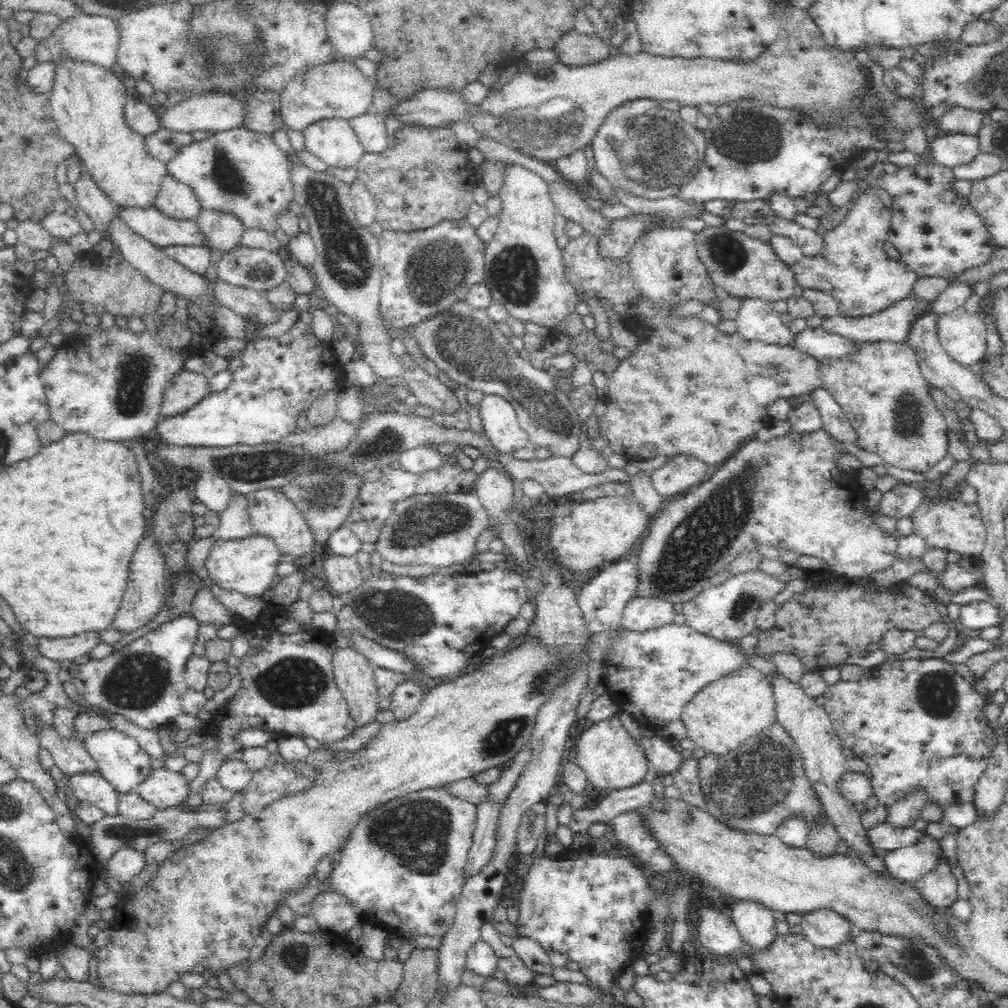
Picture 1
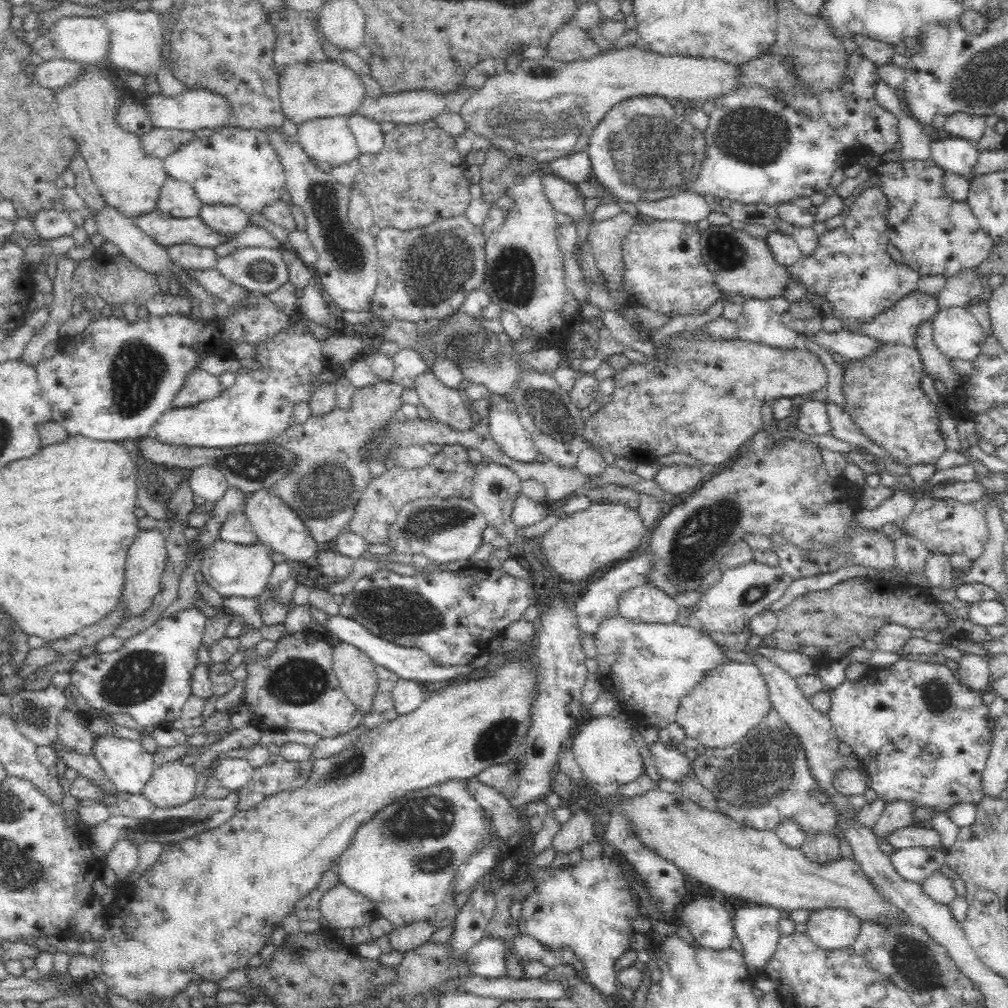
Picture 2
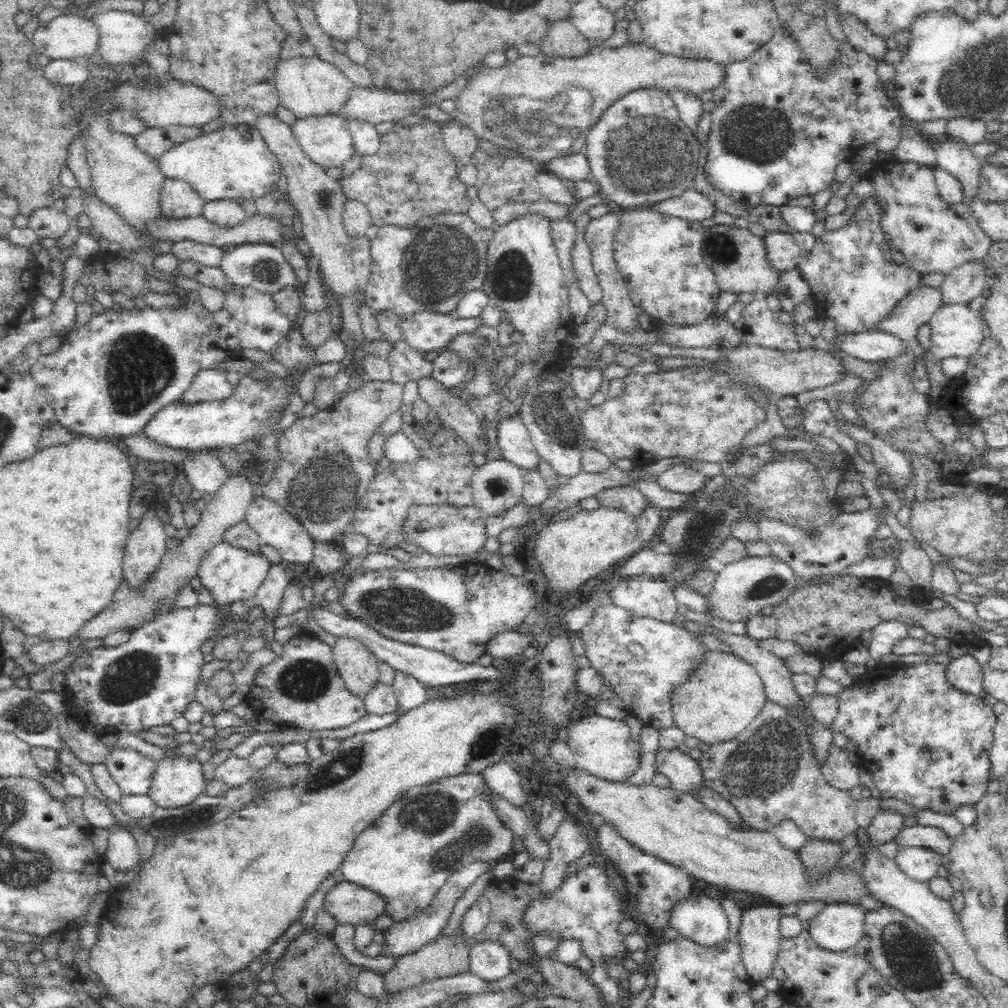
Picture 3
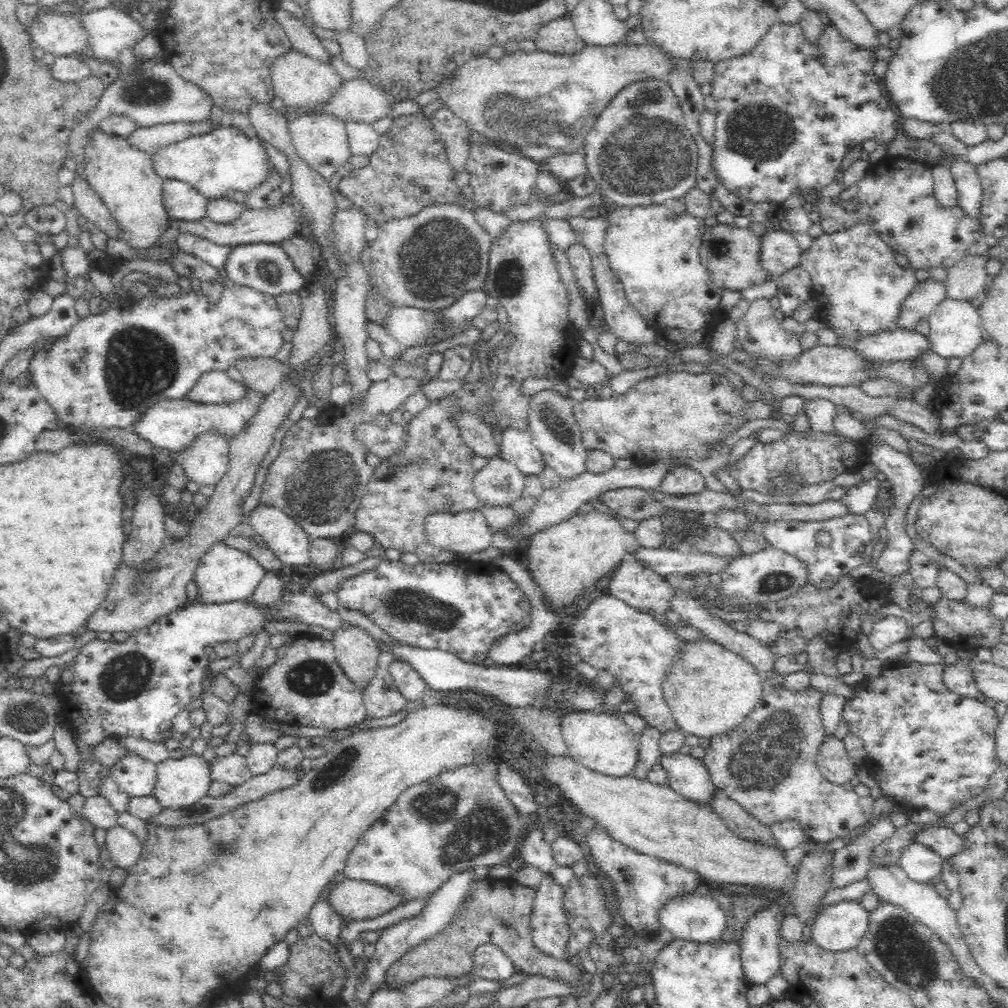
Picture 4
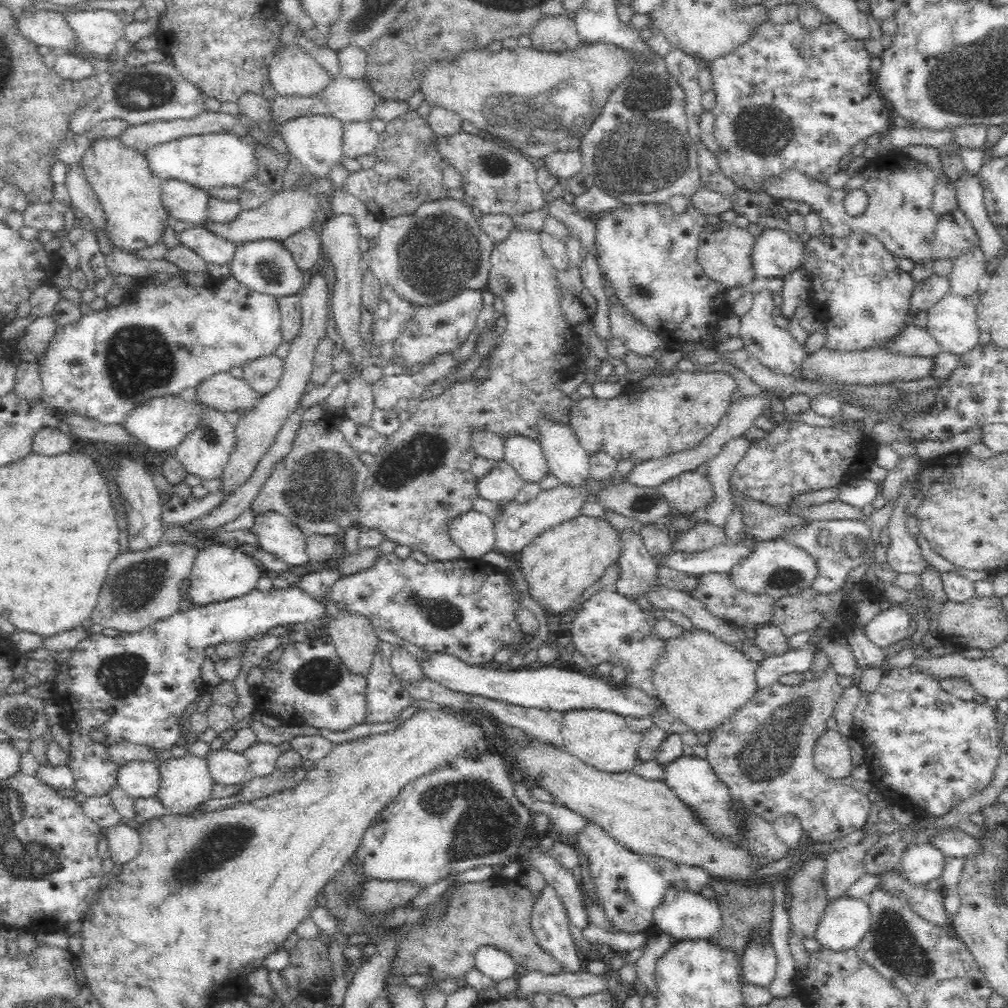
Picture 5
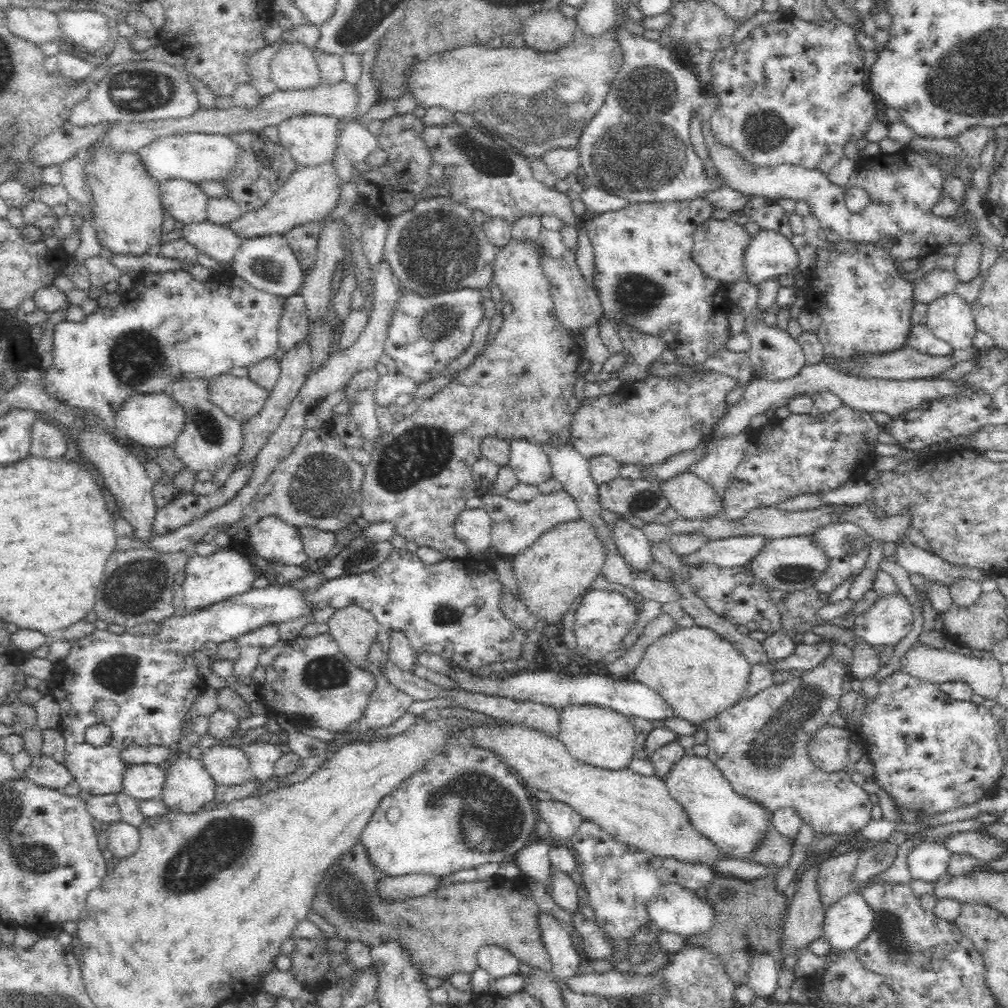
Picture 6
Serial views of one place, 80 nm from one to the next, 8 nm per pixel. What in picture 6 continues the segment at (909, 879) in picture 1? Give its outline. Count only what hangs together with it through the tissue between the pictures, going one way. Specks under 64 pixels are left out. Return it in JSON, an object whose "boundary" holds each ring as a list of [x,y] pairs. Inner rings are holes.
{"boundary":[[[924,841],[918,843],[908,854],[907,862],[914,880],[934,882],[948,873],[953,853],[944,842]]]}

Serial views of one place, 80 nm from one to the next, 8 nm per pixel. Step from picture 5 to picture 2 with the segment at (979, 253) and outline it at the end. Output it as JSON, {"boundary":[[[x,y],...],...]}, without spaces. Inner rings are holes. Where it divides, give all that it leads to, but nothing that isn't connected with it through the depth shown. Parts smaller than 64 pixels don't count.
{"boundary":[[[976,267],[956,272],[946,280],[944,288],[937,294],[939,308],[970,306],[974,298],[983,294],[982,286],[986,281],[987,277]]]}

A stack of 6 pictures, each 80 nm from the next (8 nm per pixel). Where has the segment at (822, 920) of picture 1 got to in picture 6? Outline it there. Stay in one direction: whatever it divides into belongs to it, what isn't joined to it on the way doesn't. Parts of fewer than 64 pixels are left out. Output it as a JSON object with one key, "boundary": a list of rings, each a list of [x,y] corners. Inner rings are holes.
{"boundary":[[[852,890],[825,911],[822,936],[830,942],[833,952],[855,950],[856,946],[872,932],[874,926],[874,909],[865,901],[860,892]]]}

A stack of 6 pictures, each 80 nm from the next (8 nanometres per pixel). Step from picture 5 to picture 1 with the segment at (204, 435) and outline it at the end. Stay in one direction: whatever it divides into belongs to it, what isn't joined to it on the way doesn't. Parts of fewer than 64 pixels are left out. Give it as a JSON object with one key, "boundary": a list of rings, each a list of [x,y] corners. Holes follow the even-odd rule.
{"boundary":[[[208,471],[199,472],[194,480],[197,500],[205,504],[208,510],[220,514],[226,510],[232,490],[229,484],[220,476]]]}

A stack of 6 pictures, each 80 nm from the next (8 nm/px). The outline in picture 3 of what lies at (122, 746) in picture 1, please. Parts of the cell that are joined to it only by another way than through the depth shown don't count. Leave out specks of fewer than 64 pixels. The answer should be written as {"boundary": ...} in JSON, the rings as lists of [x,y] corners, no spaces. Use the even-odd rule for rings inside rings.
{"boundary":[[[113,749],[113,756],[105,766],[123,795],[149,794],[157,768],[157,763],[150,758],[134,750]]]}

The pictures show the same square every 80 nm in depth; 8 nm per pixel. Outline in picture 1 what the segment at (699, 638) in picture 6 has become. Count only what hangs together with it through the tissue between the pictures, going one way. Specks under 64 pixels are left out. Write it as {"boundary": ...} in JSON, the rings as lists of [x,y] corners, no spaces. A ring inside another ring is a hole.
{"boundary":[[[753,666],[734,668],[695,692],[686,702],[680,720],[687,729],[687,737],[694,741],[695,748],[715,754],[732,752],[752,735],[777,721],[770,681]]]}

